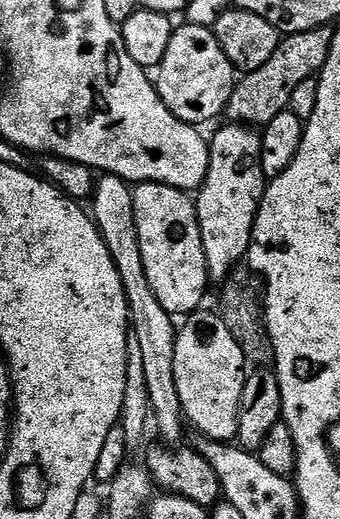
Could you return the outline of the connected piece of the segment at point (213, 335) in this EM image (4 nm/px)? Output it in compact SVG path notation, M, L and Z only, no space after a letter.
M201 308L195 314L187 315L183 322L176 335L176 347L174 348L174 384L178 388L183 417L191 425L193 422L204 433L205 439L231 443L238 432L238 412L246 377L244 353L242 348L238 348L238 340L230 336L230 328L226 328L224 319L219 313L212 311L211 314L208 308Z

